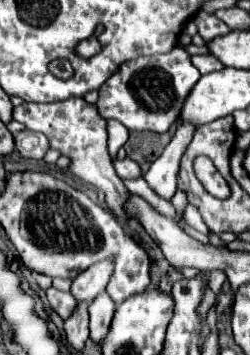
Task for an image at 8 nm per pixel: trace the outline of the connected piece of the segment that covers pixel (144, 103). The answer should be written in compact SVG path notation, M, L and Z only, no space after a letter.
M182 46L172 48L168 54L142 56L120 64L120 68L100 86L96 108L102 118L118 120L128 130L166 132L180 114L182 102L198 82L200 72L190 62L188 52Z

